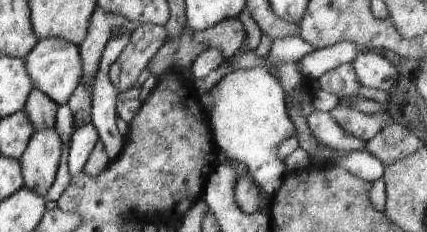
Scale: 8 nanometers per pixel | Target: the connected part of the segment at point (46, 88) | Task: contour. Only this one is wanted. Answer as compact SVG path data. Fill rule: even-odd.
M46 38L39 40L34 49L24 59L26 73L30 75L33 89L46 93L56 105L63 106L68 103L72 93L76 91L83 77L83 65L80 49L77 45L65 39Z

